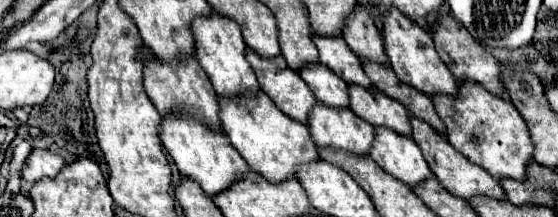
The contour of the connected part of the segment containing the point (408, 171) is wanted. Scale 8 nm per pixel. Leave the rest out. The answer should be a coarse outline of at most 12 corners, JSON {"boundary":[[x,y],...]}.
{"boundary":[[374,129],[370,157],[406,185],[432,171],[412,137]]}

